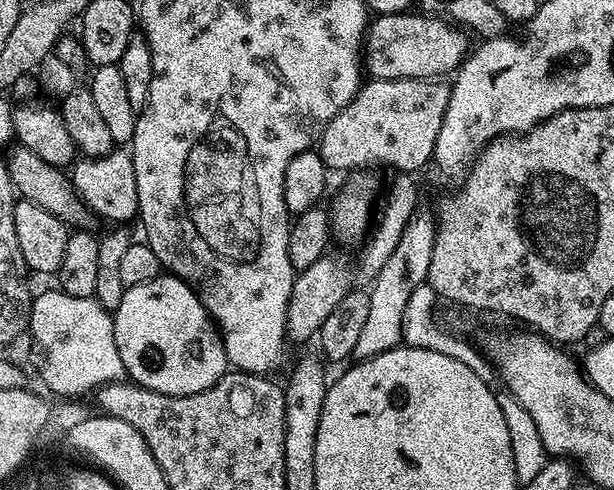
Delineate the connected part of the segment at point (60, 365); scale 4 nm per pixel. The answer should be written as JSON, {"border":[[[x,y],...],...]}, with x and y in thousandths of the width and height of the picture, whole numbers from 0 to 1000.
{"border":[[[86,592],[67,604],[64,598],[54,610],[49,686],[59,692],[72,724],[72,784],[80,792],[80,802],[130,808],[148,792],[161,794],[204,773],[199,731],[186,698],[182,649],[184,639],[147,604],[121,608],[106,596]]]}

